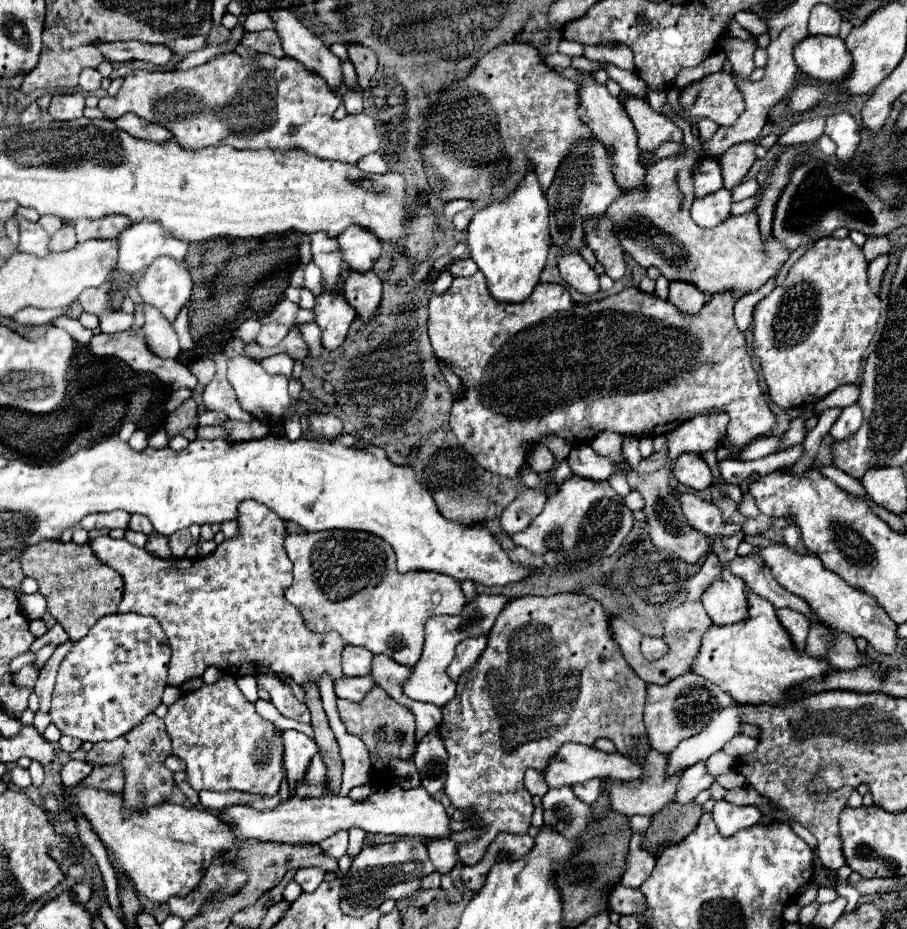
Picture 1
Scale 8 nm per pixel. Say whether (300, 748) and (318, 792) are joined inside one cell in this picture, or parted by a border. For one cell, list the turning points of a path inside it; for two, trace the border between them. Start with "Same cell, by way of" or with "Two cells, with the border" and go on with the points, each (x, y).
Two cells, with the border (291, 791), (295, 789), (295, 787), (297, 787), (299, 783), (302, 783), (306, 770), (309, 768), (310, 760), (317, 753), (319, 753)

